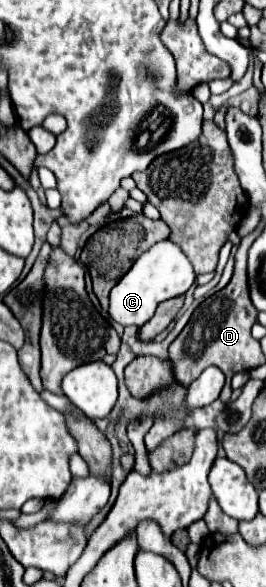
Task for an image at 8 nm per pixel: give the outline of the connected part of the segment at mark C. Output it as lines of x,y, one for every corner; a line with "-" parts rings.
169,238
161,240
159,244
153,244
151,250
147,250
143,256
139,256
131,270
119,280
115,290
111,290
109,314
115,322
123,326
143,326
155,314
161,302
185,294
195,282
195,278
195,270
187,254
183,254
181,246
171,242

